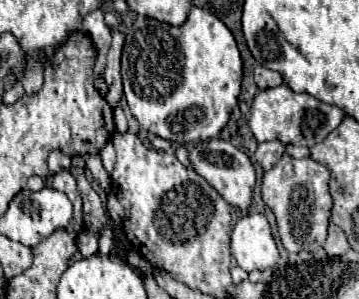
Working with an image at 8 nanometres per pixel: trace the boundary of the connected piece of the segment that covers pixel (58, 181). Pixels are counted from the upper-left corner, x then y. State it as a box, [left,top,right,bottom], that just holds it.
[53,172,83,230]

